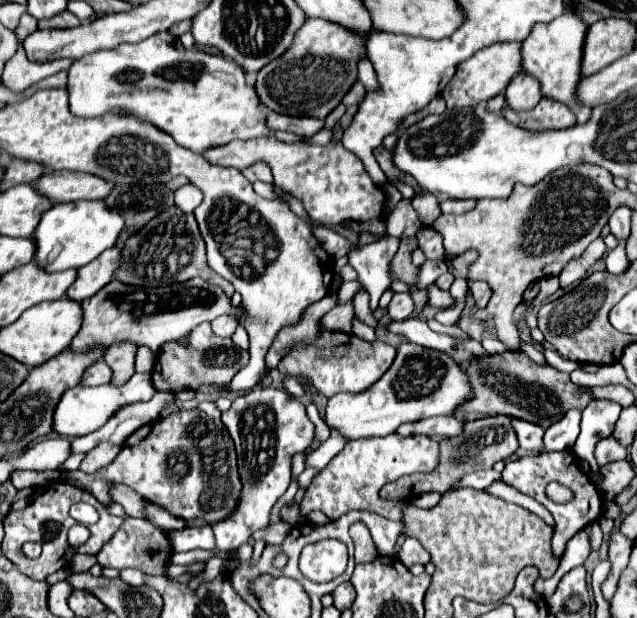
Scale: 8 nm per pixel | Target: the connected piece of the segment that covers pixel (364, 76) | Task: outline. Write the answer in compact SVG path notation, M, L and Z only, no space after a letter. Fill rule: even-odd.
M361 59L359 61L359 81L365 87L365 91L377 91L379 89L377 77L375 77L375 71L373 71L373 65L367 59Z

